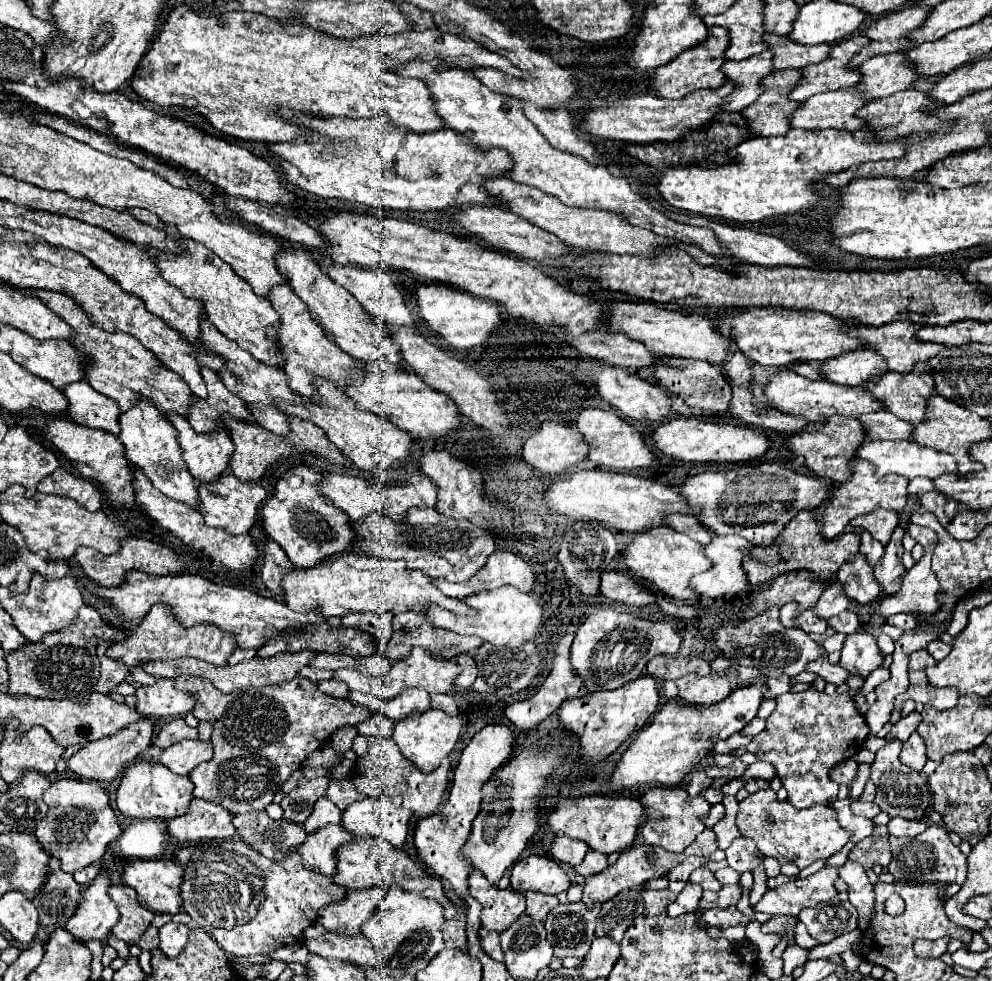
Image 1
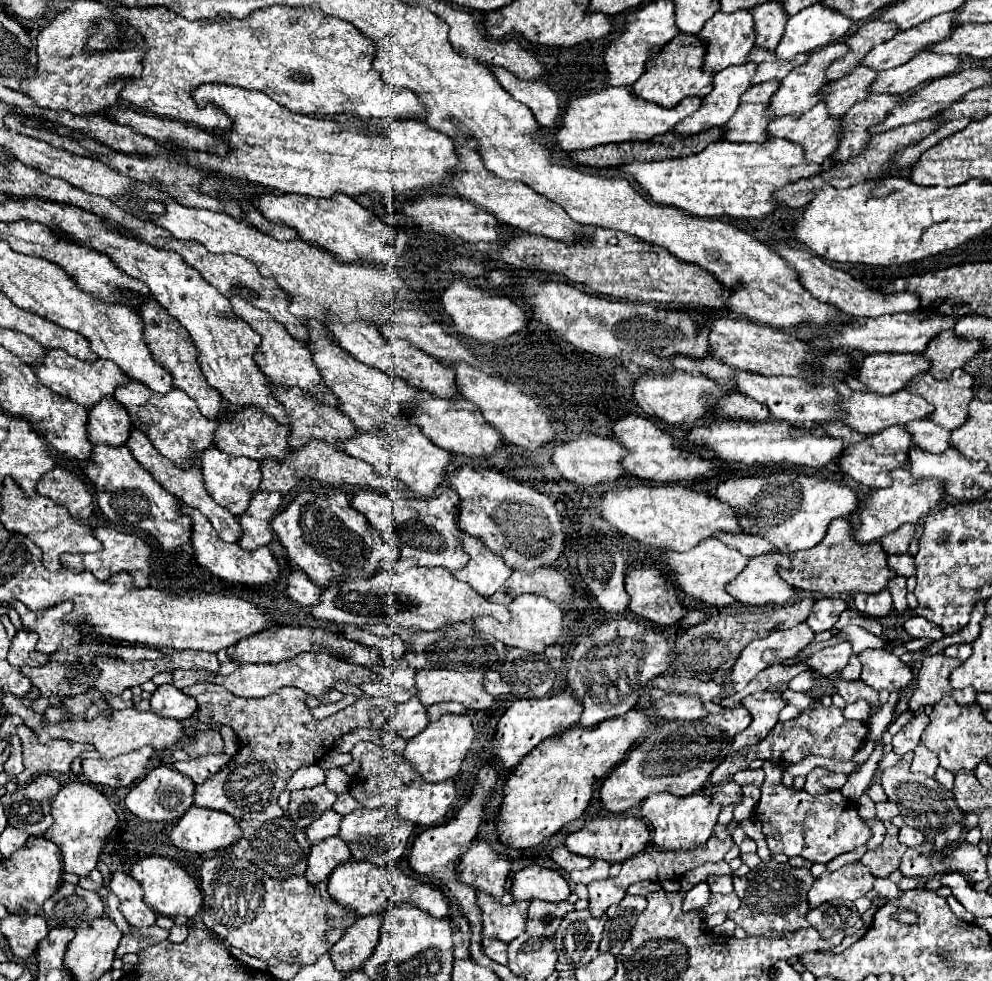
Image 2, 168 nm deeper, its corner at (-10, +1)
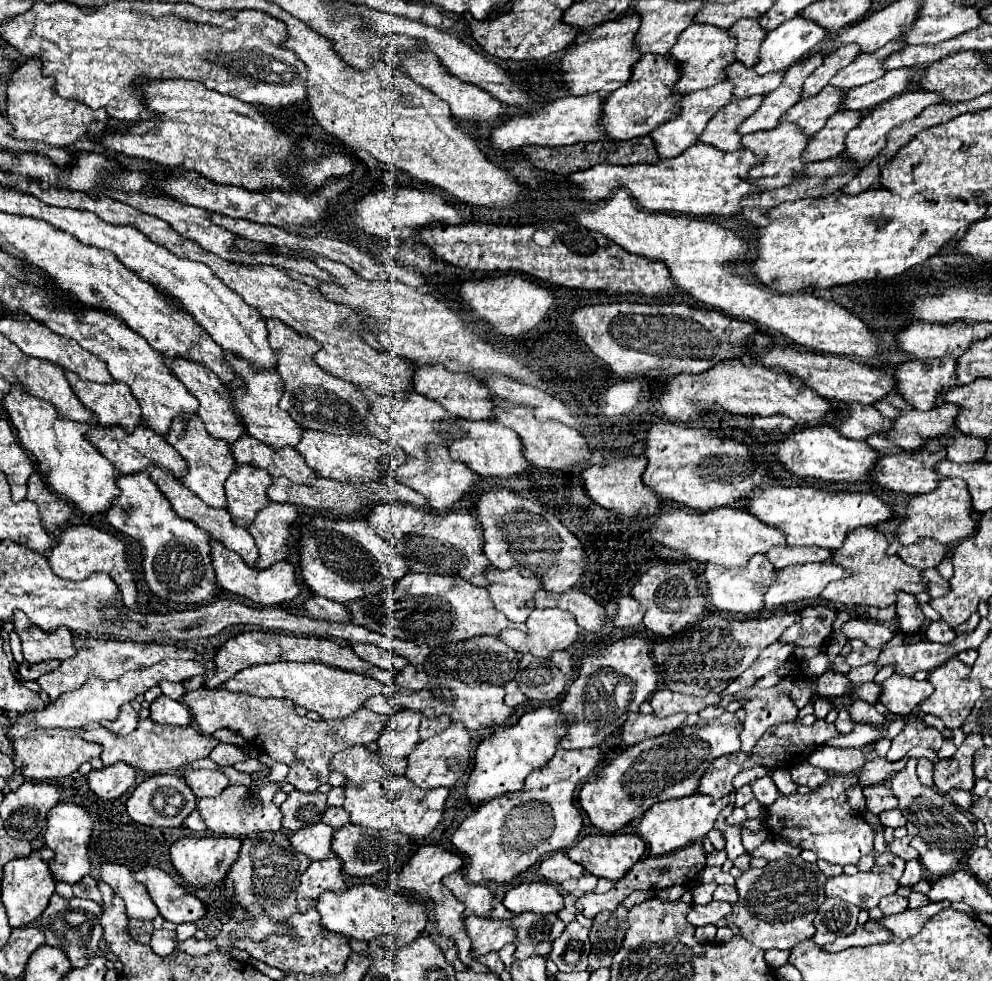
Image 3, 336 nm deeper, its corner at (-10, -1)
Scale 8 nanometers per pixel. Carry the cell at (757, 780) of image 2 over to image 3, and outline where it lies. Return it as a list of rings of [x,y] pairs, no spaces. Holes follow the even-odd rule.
[[[764,776],[764,778],[754,780],[754,782],[750,784],[750,788],[752,788],[754,796],[756,796],[764,806],[772,804],[772,802],[778,798],[778,788],[776,788],[776,784],[772,782],[770,776]]]

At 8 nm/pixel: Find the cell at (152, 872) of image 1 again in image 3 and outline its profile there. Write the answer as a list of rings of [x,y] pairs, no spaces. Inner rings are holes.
[[[144,866],[138,872],[134,872],[134,878],[148,888],[164,920],[182,924],[196,922],[206,914],[202,900],[186,892],[184,886],[180,886],[168,872],[154,866]]]

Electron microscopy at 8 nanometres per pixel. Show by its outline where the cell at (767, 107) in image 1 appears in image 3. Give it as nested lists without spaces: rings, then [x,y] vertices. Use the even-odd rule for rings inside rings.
[[[748,96],[742,100],[734,100],[730,104],[726,104],[726,108],[722,108],[714,120],[708,122],[708,126],[704,128],[700,142],[716,146],[718,150],[724,152],[736,152],[742,148],[742,134],[738,132],[738,126],[752,116],[754,110],[760,108],[764,96]]]

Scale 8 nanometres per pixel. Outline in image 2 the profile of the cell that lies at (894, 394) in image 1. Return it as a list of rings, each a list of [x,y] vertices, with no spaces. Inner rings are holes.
[[[954,370],[948,380],[936,380],[930,374],[922,374],[922,378],[910,386],[910,392],[936,406],[930,420],[946,430],[956,430],[968,420],[968,404],[976,398],[974,378],[964,370]]]

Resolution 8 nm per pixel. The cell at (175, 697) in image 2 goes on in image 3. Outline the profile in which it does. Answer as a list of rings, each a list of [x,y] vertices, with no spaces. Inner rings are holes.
[[[160,694],[150,706],[150,718],[158,724],[172,724],[172,726],[188,726],[192,720],[190,710],[186,704],[178,700],[170,700],[168,696]]]

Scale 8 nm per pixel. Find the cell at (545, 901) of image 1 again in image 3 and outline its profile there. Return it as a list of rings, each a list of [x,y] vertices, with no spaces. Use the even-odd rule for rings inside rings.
[[[524,912],[514,916],[516,926],[516,952],[514,958],[528,958],[528,956],[548,956],[552,950],[552,942],[562,934],[564,922],[558,914],[538,916],[534,912]],[[520,944],[520,950],[518,950]]]

